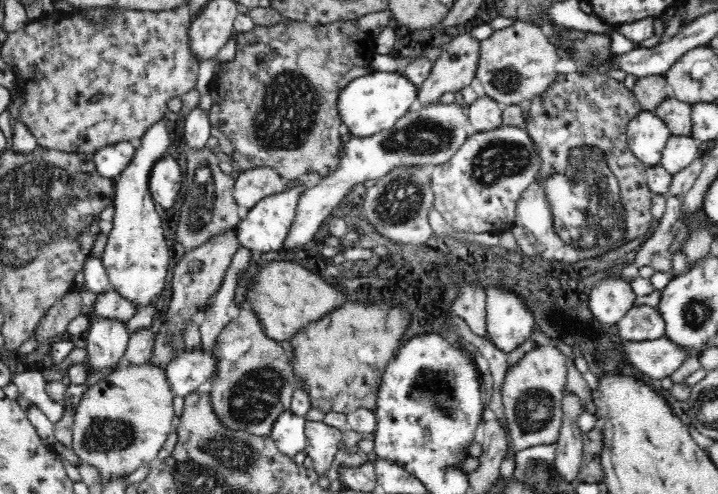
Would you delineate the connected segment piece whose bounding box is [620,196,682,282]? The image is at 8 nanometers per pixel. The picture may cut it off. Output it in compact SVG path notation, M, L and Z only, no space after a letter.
M666 198L665 212L655 227L649 233L649 238L641 245L631 265L622 270L621 278L632 282L640 277L640 266L650 265L650 256L669 251L676 237L678 226L681 224L678 198Z

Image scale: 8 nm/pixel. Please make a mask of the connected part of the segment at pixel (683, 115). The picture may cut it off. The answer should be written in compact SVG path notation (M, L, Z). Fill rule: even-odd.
M668 93L654 108L653 113L657 114L664 124L669 128L672 136L691 136L691 105L678 100L673 94Z

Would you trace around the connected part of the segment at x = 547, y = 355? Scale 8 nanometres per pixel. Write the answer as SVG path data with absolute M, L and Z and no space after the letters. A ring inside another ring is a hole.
M546 344L524 353L509 366L500 386L501 405L510 428L513 450L554 444L559 437L562 422L561 400L567 386L567 368L564 354Z

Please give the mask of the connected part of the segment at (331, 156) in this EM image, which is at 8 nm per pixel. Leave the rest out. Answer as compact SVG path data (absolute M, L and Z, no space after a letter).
M284 18L270 26L256 25L250 32L236 36L235 58L215 66L209 84L212 107L208 117L233 146L230 162L234 172L258 167L274 169L284 180L297 179L302 174L318 172L328 176L340 160L340 113L336 82L350 72L370 62L374 53L373 38L357 29L352 21L336 21L324 26Z

